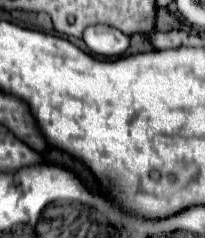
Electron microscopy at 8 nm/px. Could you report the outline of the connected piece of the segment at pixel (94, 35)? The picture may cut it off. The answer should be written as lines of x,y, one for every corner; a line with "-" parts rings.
88,26
82,40
90,52
100,56
122,56
130,48
130,36
112,26

